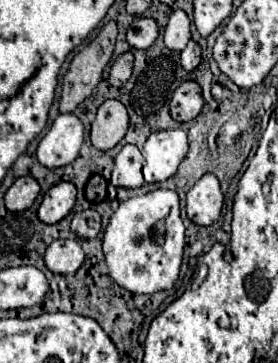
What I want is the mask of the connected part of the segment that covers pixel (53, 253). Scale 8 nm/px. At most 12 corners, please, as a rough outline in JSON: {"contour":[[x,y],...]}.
{"contour":[[53,240],[45,266],[73,274],[85,260],[77,240]]}

